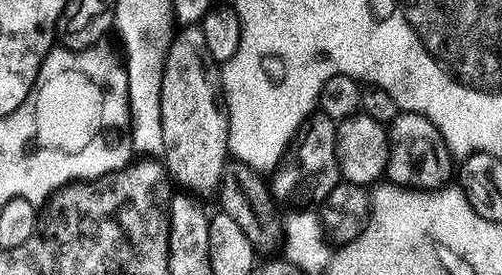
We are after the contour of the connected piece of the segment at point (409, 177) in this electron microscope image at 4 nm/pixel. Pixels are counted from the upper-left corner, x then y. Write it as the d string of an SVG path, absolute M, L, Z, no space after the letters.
M400 111L391 121L389 126L389 159L387 160L386 180L393 185L403 185L406 189L421 189L430 191L441 189L448 184L450 175L453 173L453 158L447 149L445 139L425 119L416 113L405 113Z

